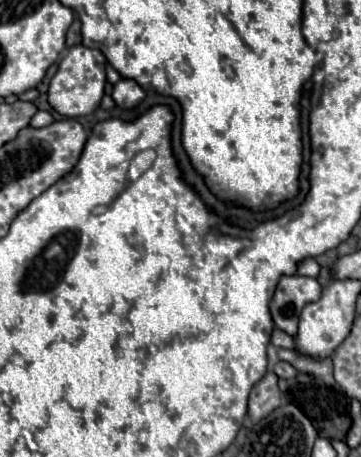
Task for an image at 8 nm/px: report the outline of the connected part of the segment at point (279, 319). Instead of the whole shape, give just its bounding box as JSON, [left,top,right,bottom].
[271,275,321,335]

